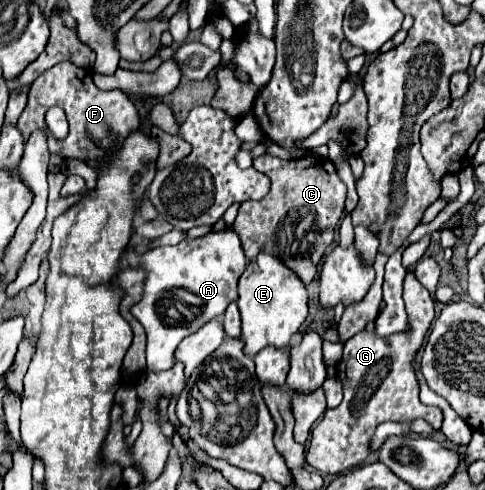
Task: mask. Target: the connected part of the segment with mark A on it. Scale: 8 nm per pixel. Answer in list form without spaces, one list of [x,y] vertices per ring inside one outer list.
[[[230,228],[220,230],[220,232],[210,232],[210,234],[200,236],[200,238],[186,238],[176,246],[160,246],[160,248],[146,252],[144,256],[128,252],[126,258],[128,258],[130,266],[142,266],[146,270],[144,296],[142,296],[142,302],[132,308],[132,314],[146,328],[146,334],[148,334],[148,346],[146,346],[148,370],[154,370],[154,372],[170,370],[176,364],[174,352],[176,352],[178,344],[186,336],[190,336],[192,332],[202,328],[204,322],[224,314],[226,306],[238,298],[236,284],[246,268],[246,258],[244,258],[242,246],[240,246],[240,238]]]

